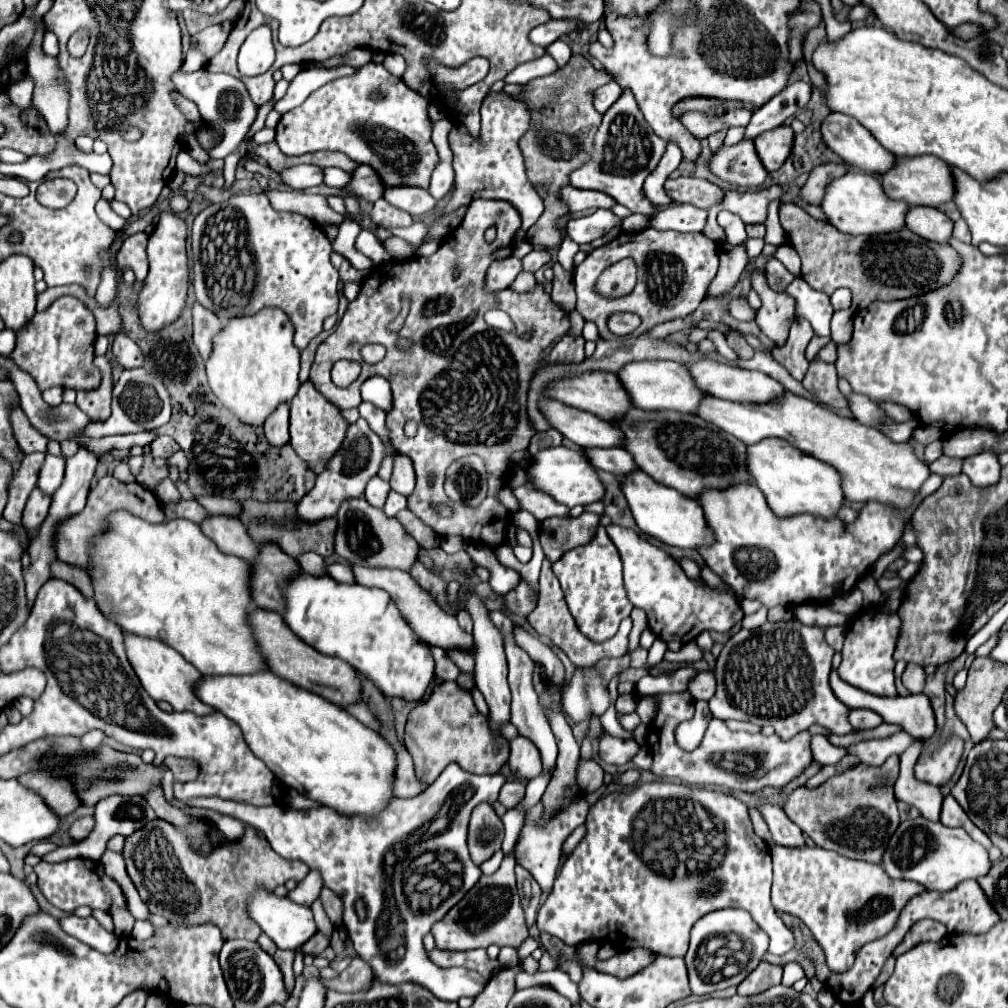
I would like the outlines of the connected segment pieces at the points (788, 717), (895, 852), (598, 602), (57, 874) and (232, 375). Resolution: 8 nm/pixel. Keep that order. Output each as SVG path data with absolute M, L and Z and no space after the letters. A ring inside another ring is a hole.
M798 620L790 622L766 622L756 630L738 630L724 644L716 666L716 694L710 698L710 712L714 718L734 718L734 720L750 720L752 724L766 726L770 724L776 730L776 736L782 740L794 738L798 732L808 730L814 724L828 728L832 734L848 734L852 726L848 722L850 708L842 704L830 688L828 676L832 666L834 650L824 642L824 628L810 628L800 624Z
M918 816L898 826L888 842L882 866L892 878L914 880L926 886L926 890L946 892L956 888L964 880L976 880L988 874L988 870L992 868L992 860L988 850L974 842L964 828L948 828L942 822L932 822L924 816Z
M600 526L594 536L596 538L592 538L582 548L568 550L564 558L552 564L552 570L560 580L566 602L570 606L570 614L574 616L580 632L592 642L604 642L616 634L620 622L630 616L634 606L624 594L620 554L616 546L612 546L612 540L608 538L604 526Z
M74 858L74 860L64 860L64 862L56 862L56 864L48 864L48 862L38 862L34 866L34 872L38 874L38 886L42 890L42 894L46 896L46 900L50 904L54 904L56 908L60 908L62 912L70 914L74 908L78 906L90 906L92 910L106 910L112 920L114 920L114 934L120 936L130 936L132 926L134 926L134 916L128 912L128 902L126 896L122 892L122 888L106 876L104 866L96 860L86 860L86 858Z
M264 308L254 316L248 318L232 318L224 326L224 330L216 336L212 358L206 364L208 384L214 396L244 424L250 426L264 426L266 418L284 402L290 402L298 388L298 370L300 370L300 350L292 344L292 324L288 316L280 308Z

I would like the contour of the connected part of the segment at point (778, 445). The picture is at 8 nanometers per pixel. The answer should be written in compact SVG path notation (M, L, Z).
M766 438L764 442L748 446L748 472L764 492L772 512L780 518L812 514L816 518L834 520L838 510L846 504L842 476L836 468L778 438Z

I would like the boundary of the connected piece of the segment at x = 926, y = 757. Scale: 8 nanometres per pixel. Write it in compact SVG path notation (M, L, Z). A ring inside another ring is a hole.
M950 738L936 752L922 754L916 762L914 774L916 774L918 780L926 780L934 786L942 786L954 774L960 756L962 756L962 740L960 738Z

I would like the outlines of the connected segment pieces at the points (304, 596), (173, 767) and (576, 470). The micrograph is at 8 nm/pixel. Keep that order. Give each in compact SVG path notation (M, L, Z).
M300 574L300 578L294 578L288 584L288 590L284 590L284 596L288 596L288 610L284 610L284 620L296 632L306 644L316 648L318 652L326 656L336 656L350 666L354 666L366 680L370 680L386 698L402 698L408 702L422 702L426 688L434 680L434 656L432 646L428 642L420 640L416 632L408 626L406 618L398 610L398 606L392 602L384 590L378 588L364 588L360 584L340 584L330 576L310 576Z
M168 756L164 760L164 768L168 768L178 782L188 782L188 780L196 778L196 774L198 774L196 762L184 760L184 758L174 758L174 756Z
M566 446L542 450L534 456L534 464L528 470L514 468L512 476L508 478L508 486L520 486L526 480L532 480L540 490L552 494L552 498L556 498L560 504L566 504L568 508L574 508L578 504L588 506L604 498L604 484L598 478L598 472L588 460L588 456L582 450L570 450Z

